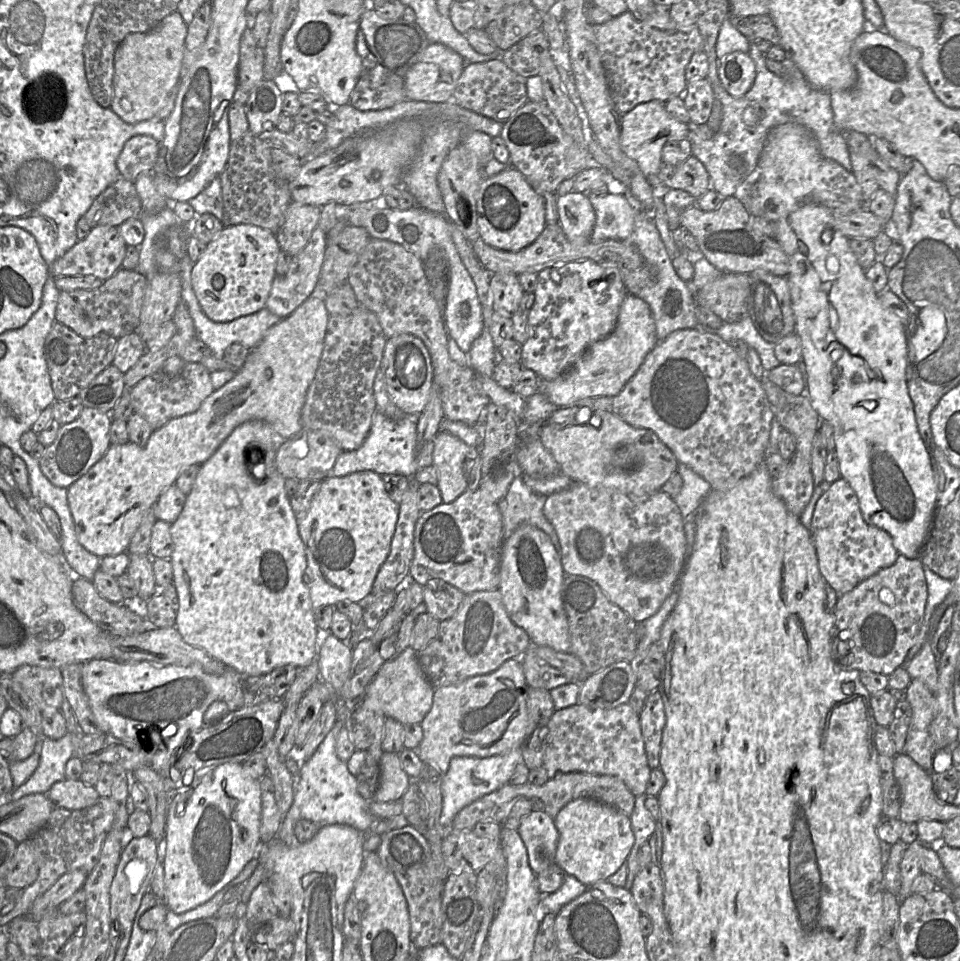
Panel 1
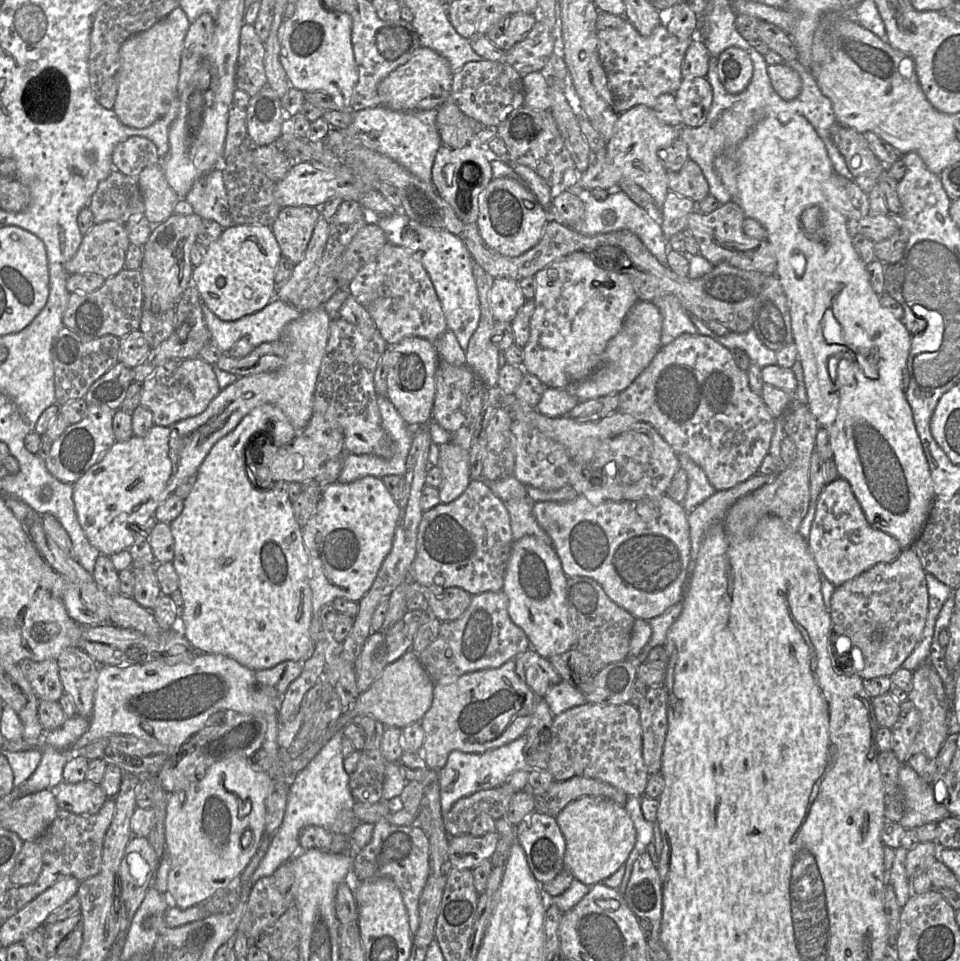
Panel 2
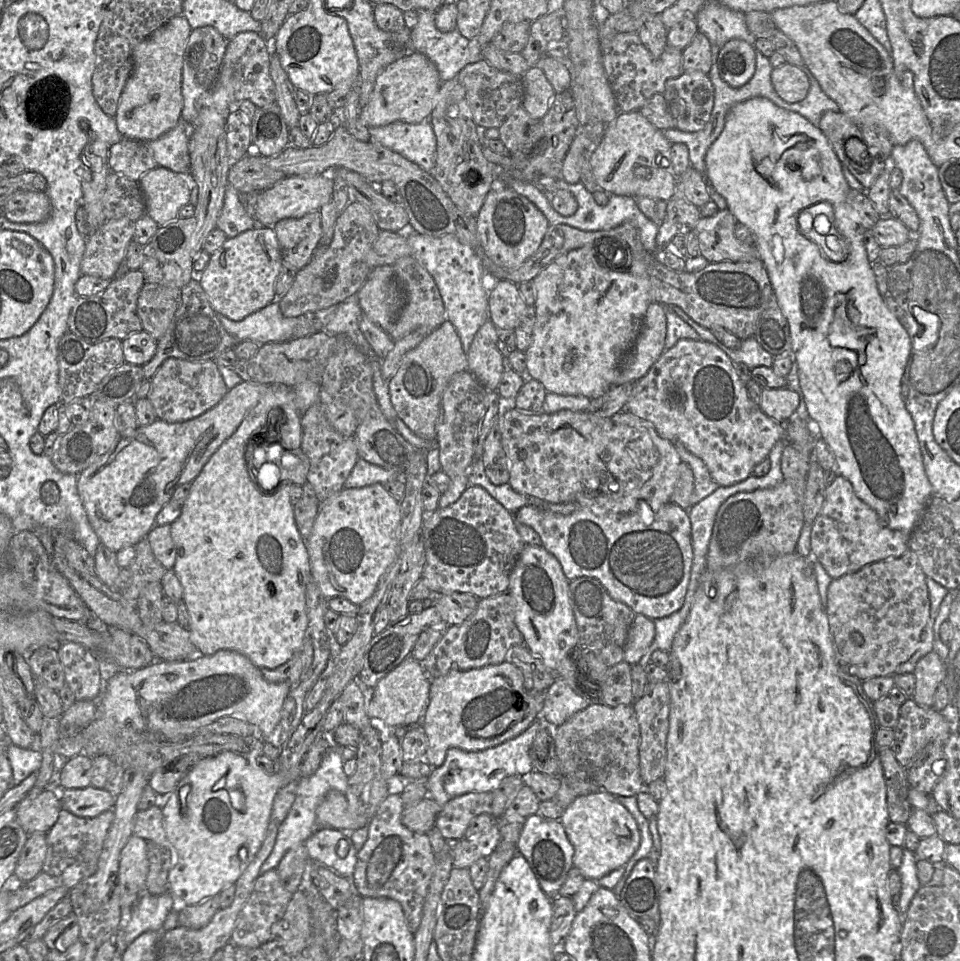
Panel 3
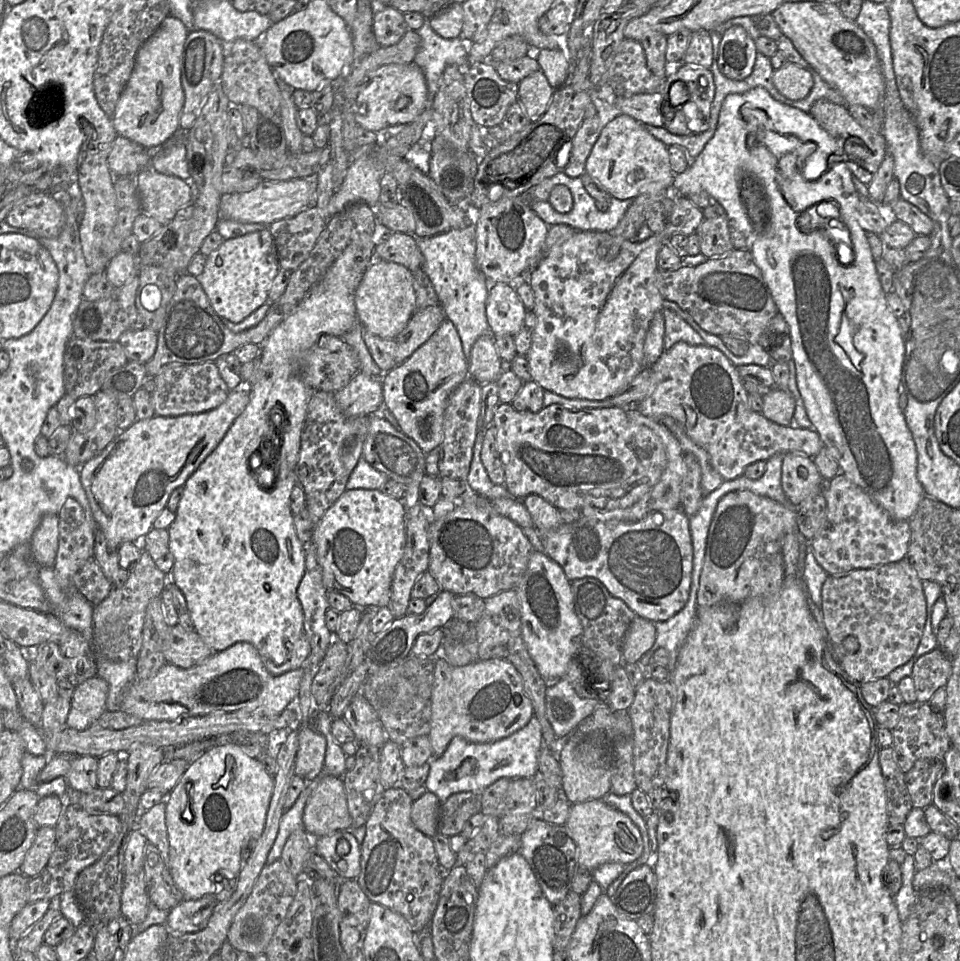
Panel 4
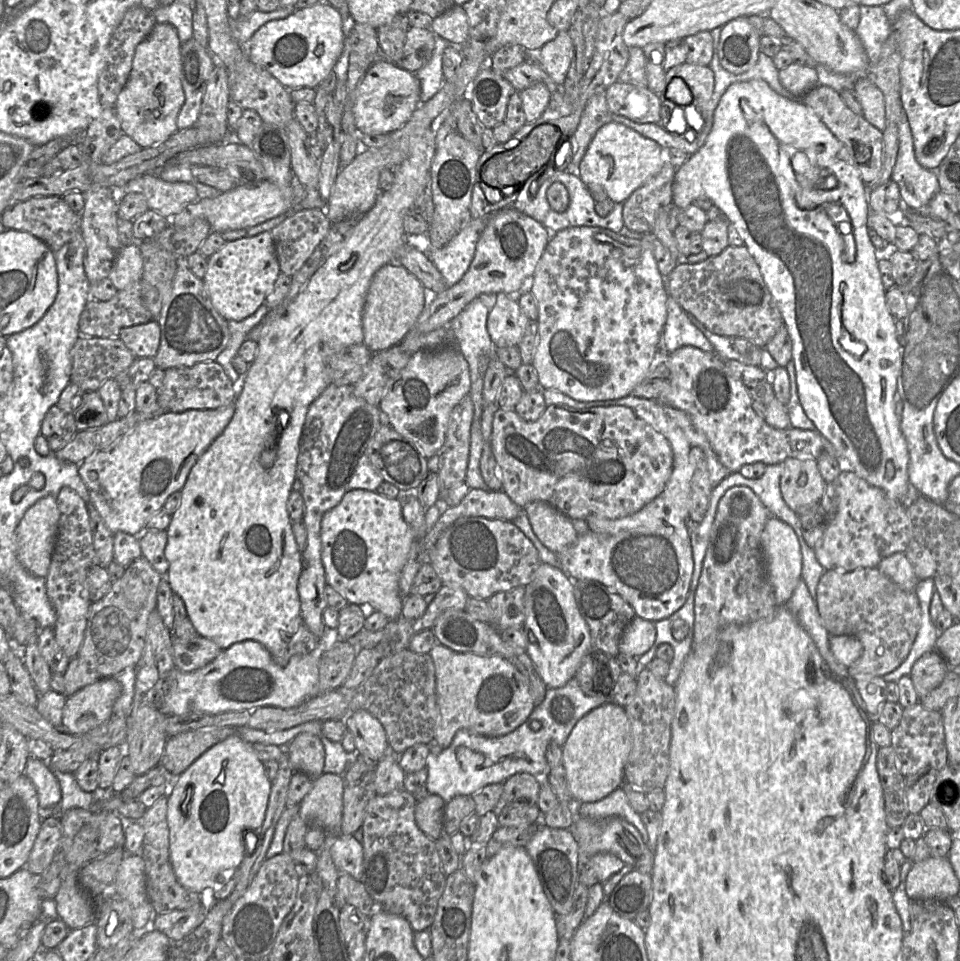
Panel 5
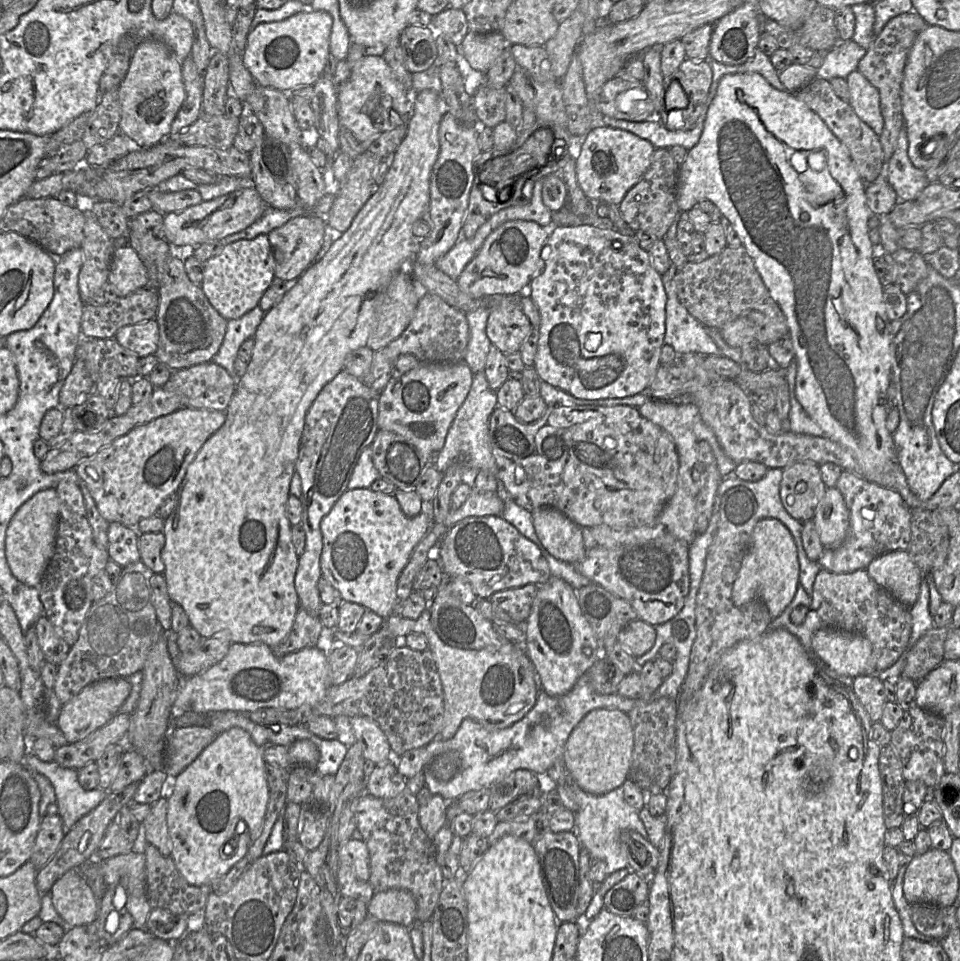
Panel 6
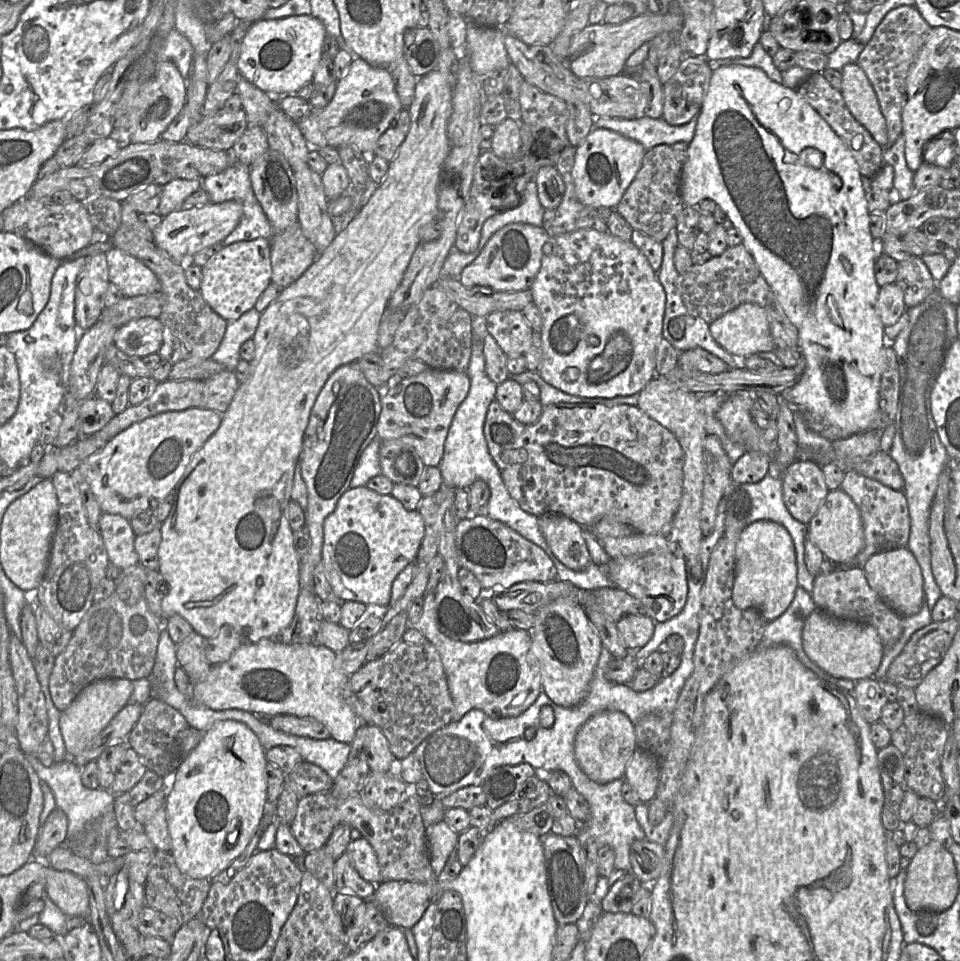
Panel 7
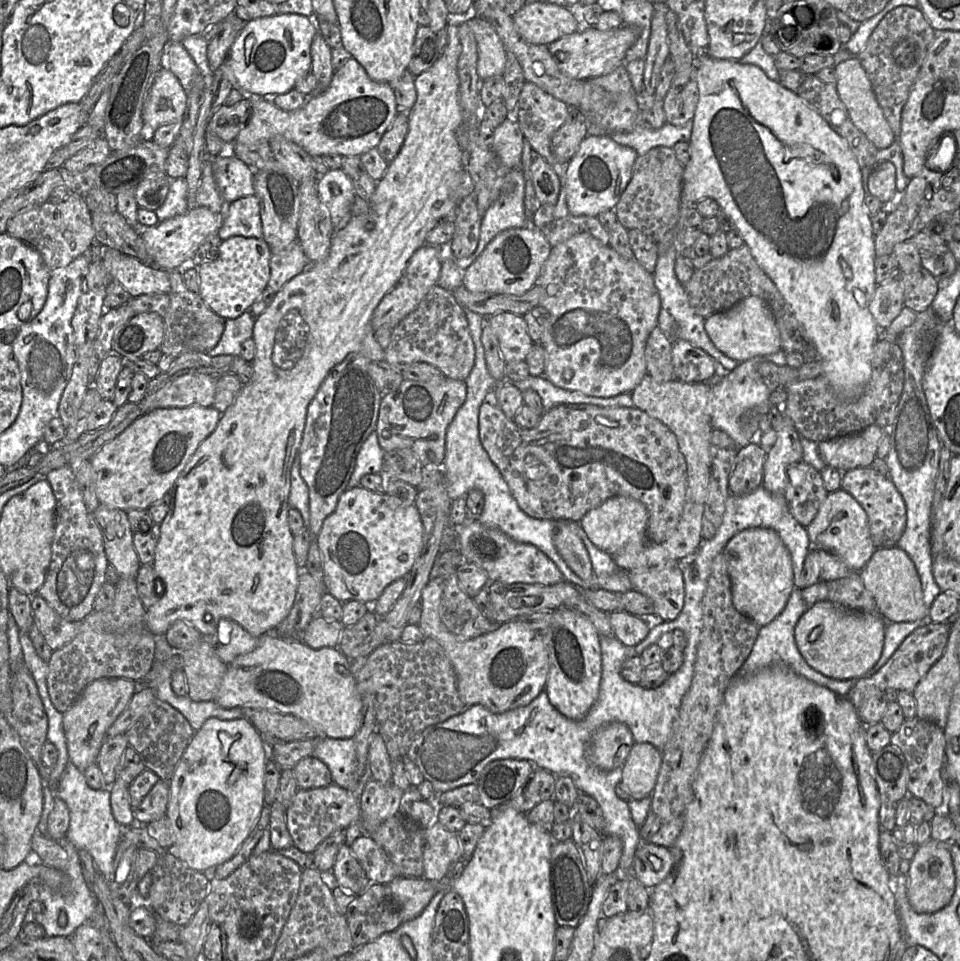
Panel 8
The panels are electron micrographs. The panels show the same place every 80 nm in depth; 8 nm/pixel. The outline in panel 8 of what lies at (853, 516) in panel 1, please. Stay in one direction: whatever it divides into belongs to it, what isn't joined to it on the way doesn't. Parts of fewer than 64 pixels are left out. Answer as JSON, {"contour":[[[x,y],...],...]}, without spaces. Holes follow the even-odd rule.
{"contour":[[[858,467],[843,472],[841,489],[853,496],[864,509],[876,549],[895,547],[905,530],[907,516],[903,497],[890,477],[879,473],[873,467]]]}

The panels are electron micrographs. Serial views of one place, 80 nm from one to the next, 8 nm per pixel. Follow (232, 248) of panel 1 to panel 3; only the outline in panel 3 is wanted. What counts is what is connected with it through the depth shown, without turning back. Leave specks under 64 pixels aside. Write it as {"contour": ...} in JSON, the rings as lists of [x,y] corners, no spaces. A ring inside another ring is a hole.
{"contour":[[[259,225],[226,238],[221,247],[210,254],[203,272],[196,276],[213,310],[230,320],[240,321],[275,301],[274,284],[281,265],[274,231],[269,226]]]}

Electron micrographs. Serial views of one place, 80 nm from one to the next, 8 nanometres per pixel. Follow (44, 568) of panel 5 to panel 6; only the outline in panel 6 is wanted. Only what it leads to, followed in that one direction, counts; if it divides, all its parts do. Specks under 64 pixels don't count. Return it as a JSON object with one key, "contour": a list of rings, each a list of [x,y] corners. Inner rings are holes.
{"contour":[[[55,489],[39,491],[13,515],[6,530],[5,553],[12,574],[23,584],[40,587],[53,556],[59,520],[59,498]]]}

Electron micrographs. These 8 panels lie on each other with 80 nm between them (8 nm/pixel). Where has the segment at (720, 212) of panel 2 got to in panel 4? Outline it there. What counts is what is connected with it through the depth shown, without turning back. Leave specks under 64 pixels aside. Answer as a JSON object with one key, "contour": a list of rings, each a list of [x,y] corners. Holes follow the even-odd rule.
{"contour":[[[726,216],[704,219],[698,226],[700,253],[708,259],[722,256],[734,249],[730,236],[730,223]]]}

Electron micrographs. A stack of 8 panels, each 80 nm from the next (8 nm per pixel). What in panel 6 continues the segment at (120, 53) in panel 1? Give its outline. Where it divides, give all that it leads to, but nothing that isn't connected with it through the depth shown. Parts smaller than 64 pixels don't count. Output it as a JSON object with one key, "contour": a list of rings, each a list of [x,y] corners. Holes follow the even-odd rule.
{"contour":[[[147,40],[136,48],[129,70],[119,87],[120,123],[119,131],[131,138],[138,147],[152,147],[169,136],[171,125],[185,100],[185,89],[182,79],[182,62],[164,43]]]}

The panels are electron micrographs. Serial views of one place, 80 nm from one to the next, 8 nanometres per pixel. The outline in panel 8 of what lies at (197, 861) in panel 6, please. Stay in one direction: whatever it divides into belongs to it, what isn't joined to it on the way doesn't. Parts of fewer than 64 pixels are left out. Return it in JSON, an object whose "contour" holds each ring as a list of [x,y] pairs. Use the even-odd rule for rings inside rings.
{"contour":[[[211,717],[194,733],[169,780],[166,810],[174,834],[173,851],[189,868],[204,872],[236,854],[265,806],[264,772],[268,760],[268,745],[246,718],[220,720]]]}

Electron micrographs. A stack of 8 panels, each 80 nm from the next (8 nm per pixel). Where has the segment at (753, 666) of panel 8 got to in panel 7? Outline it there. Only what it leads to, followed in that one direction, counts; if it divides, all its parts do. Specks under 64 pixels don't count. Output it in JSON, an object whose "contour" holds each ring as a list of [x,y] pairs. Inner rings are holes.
{"contour":[[[798,586],[793,601],[787,610],[781,616],[767,624],[758,648],[768,648],[776,645],[789,646],[794,650],[803,665],[820,678],[849,692],[853,692],[856,682],[830,676],[811,661],[804,651],[802,642],[804,622],[816,609],[818,608],[814,603],[812,595]]]}

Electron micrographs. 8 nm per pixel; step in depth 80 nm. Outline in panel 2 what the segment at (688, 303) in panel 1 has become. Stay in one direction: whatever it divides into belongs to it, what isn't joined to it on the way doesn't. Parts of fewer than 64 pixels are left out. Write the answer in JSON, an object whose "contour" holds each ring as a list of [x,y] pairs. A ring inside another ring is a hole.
{"contour":[[[575,185],[568,189],[577,195],[584,203],[585,213],[581,220],[575,224],[568,225],[575,231],[583,235],[596,235],[609,233],[618,230],[630,230],[635,233],[644,246],[656,257],[662,264],[667,266],[667,253],[669,251],[667,238],[664,236],[660,222],[652,211],[638,206],[624,191],[615,194],[609,194],[603,201],[598,201],[592,195],[591,190]],[[667,294],[652,301],[663,316],[661,345],[665,346],[684,333],[698,334],[699,331],[691,321],[690,314],[681,305],[678,298]]]}

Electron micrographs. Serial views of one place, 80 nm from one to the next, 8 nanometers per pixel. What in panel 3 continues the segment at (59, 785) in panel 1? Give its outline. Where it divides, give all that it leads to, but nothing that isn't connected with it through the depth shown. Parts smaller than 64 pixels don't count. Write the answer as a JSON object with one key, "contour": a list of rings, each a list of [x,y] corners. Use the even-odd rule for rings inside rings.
{"contour":[[[92,785],[78,789],[61,789],[58,794],[62,809],[81,818],[95,818],[102,812],[113,809],[116,799],[109,791]]]}

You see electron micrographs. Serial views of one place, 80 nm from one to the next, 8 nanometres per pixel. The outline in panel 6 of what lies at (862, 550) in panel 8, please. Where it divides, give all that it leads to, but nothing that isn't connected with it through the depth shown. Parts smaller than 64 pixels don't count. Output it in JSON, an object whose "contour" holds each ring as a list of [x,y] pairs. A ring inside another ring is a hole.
{"contour":[[[836,487],[826,489],[813,521],[825,549],[835,549],[843,543],[849,527],[849,510]]]}

